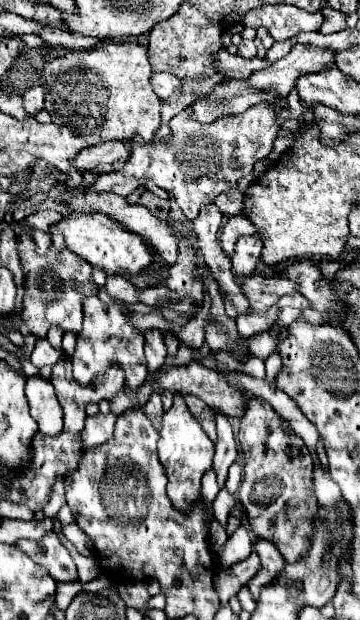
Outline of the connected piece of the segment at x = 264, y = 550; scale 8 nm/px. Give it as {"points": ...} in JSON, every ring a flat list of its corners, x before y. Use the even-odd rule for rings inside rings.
{"points":[[257,539,255,549,261,557,261,569,247,585,253,593,253,597,257,597,261,587,267,587,267,585,275,583,275,579,279,579,279,573,283,573,283,567,285,567,285,559,279,555,279,551,275,551,273,543]]}

